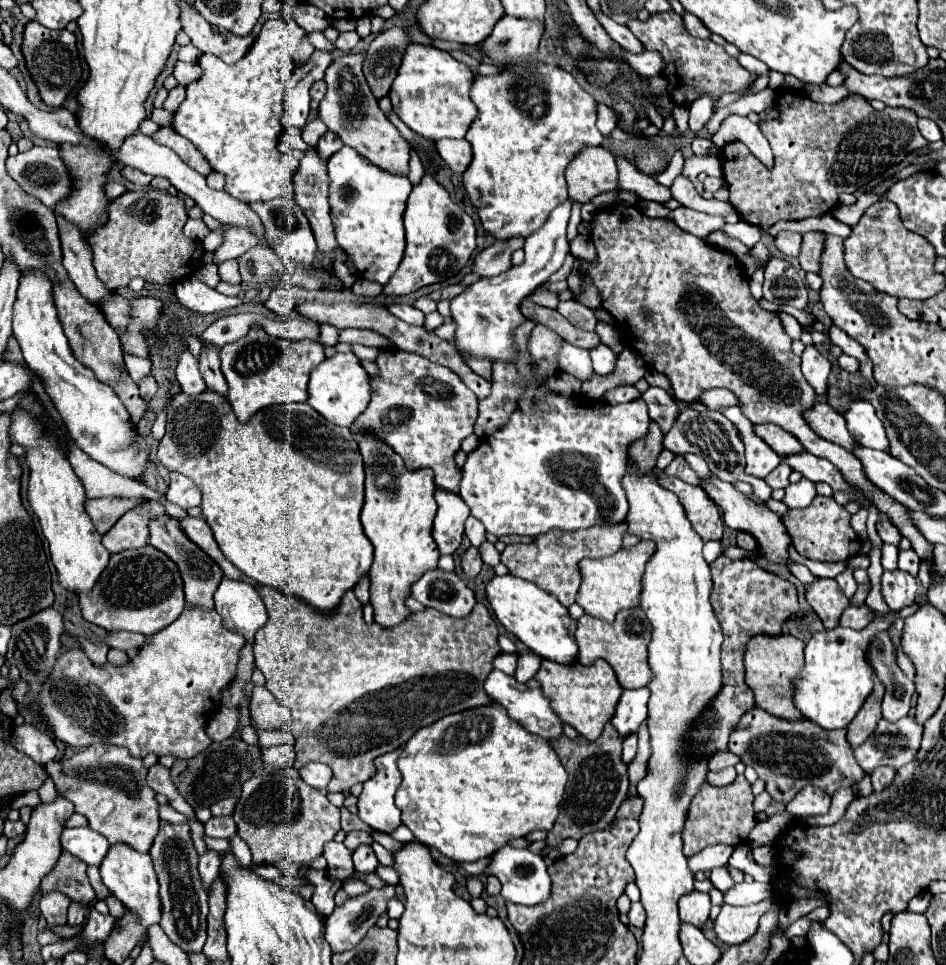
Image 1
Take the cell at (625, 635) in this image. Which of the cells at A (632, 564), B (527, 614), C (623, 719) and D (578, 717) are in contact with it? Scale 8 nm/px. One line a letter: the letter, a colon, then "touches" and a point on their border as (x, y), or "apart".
A: touches (615, 615)
B: touches (576, 642)
C: touches (635, 688)
D: touches (608, 665)

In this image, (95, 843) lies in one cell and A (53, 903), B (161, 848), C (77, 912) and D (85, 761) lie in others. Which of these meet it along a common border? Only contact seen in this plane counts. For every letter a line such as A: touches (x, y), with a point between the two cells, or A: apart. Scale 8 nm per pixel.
A: apart
B: apart
C: apart
D: touches (99, 833)

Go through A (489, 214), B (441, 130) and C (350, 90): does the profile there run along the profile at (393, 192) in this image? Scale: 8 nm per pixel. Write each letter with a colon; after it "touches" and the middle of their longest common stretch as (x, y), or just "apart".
A: apart
B: apart
C: touches (372, 161)

